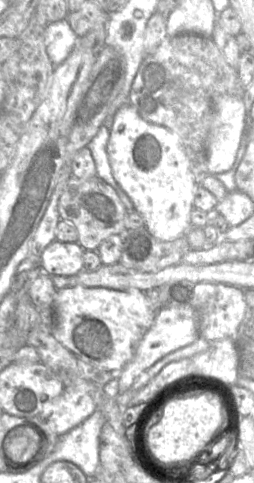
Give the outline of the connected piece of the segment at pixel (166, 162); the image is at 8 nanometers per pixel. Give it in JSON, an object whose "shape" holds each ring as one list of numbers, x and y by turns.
{"shape":[[128,103,114,115,107,154,116,182,131,199,147,231,161,242,173,241,191,228,190,214,198,184,179,136,143,120]]}

